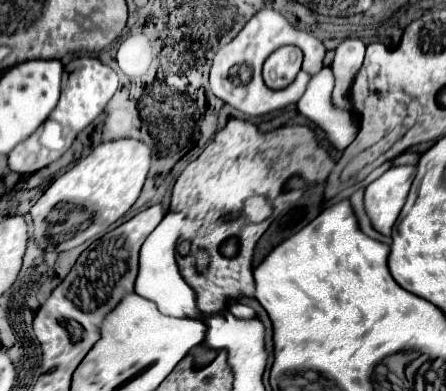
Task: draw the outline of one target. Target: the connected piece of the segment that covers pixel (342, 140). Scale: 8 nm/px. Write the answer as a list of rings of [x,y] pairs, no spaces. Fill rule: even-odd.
[[[323,68],[307,84],[307,90],[301,96],[297,108],[303,116],[307,116],[327,134],[327,140],[335,148],[347,148],[355,140],[357,128],[353,126],[351,112],[337,108],[331,96],[333,96],[333,72],[331,68]]]

